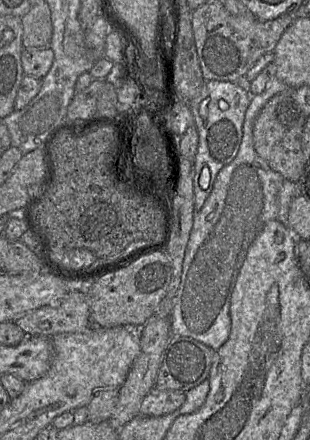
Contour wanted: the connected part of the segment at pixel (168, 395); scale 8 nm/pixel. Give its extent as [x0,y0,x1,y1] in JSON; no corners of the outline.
[138,387,185,417]

